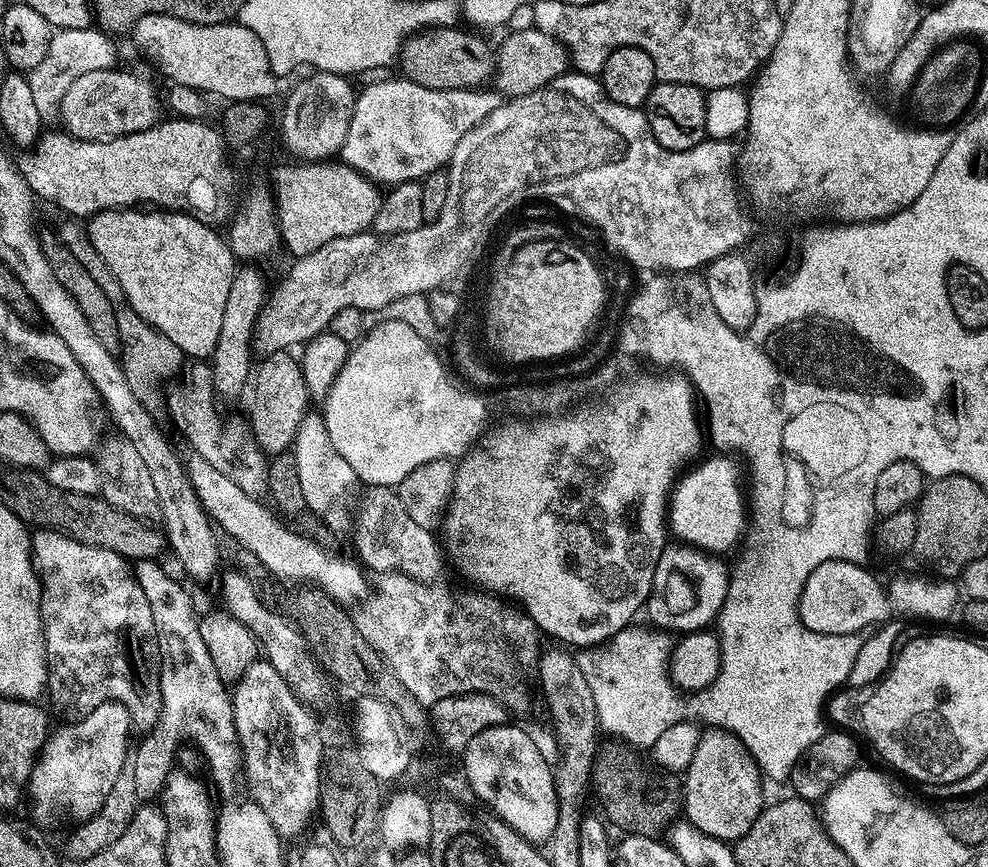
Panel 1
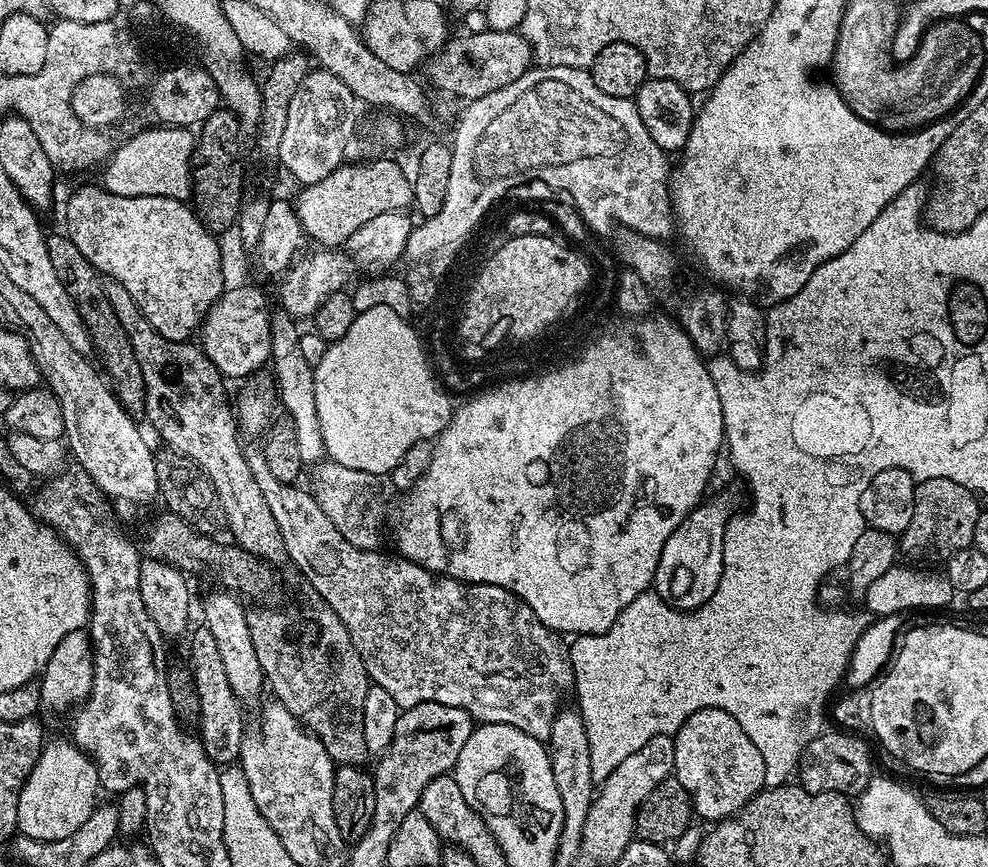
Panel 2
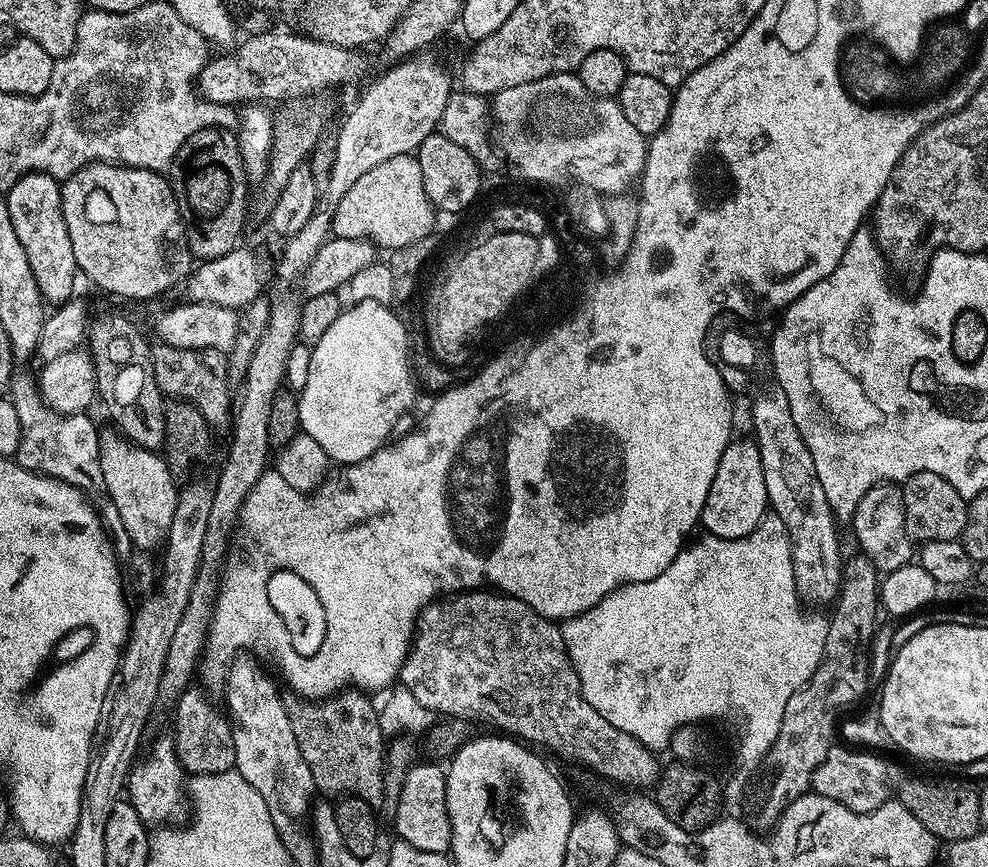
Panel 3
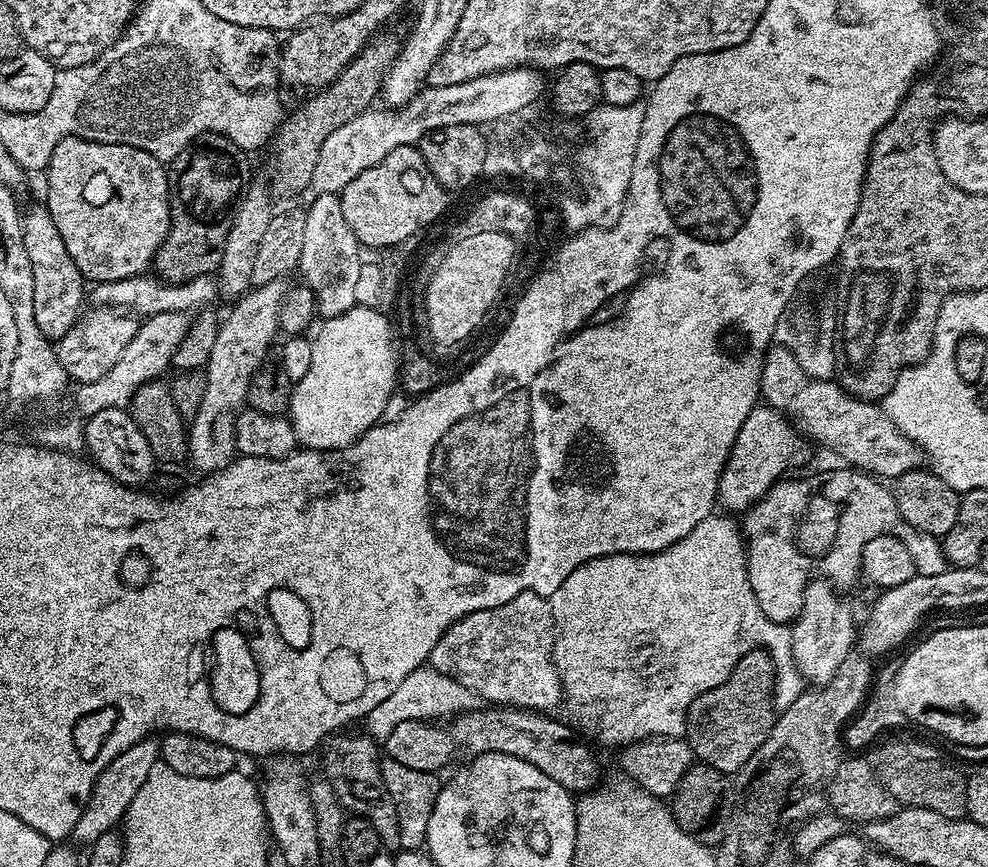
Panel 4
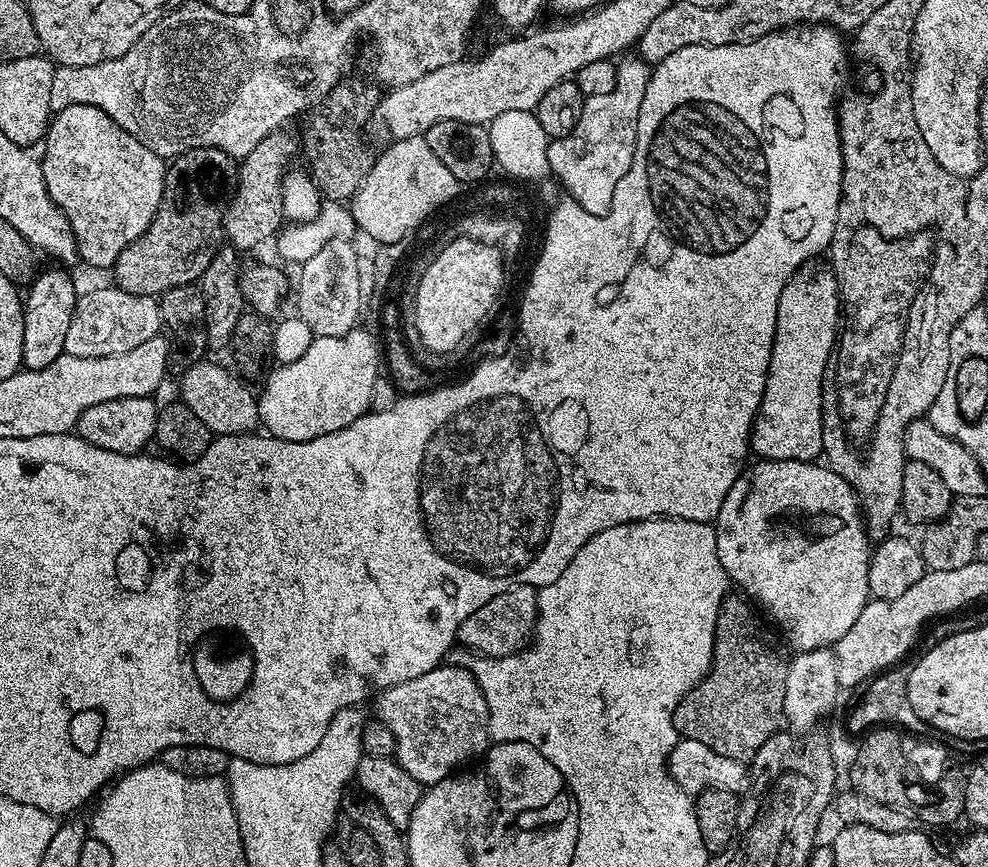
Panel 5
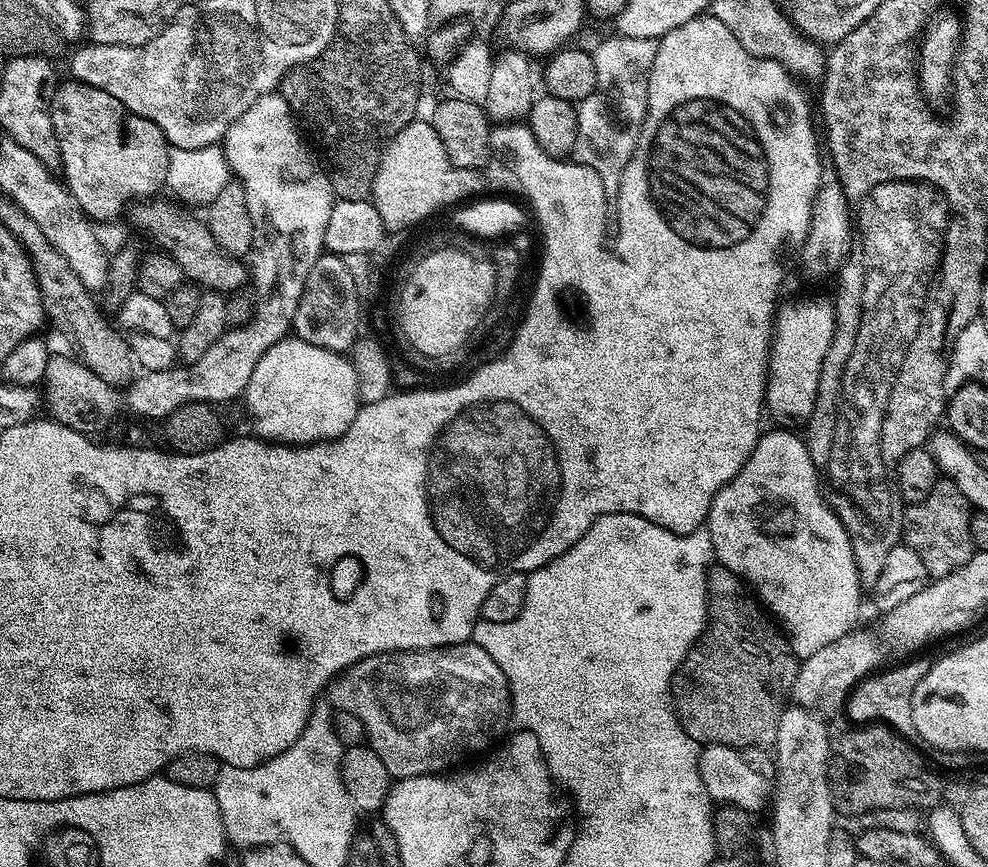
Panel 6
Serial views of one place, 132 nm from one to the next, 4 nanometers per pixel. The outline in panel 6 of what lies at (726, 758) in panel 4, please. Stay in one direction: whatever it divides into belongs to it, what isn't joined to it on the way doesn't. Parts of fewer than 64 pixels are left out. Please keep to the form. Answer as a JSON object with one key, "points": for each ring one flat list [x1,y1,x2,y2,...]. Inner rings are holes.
{"points":[[709,567,708,618,704,634,688,651,688,657,680,663,680,669,672,679,670,704,680,729,700,746,725,744,731,748,767,749,775,745,778,722,796,681,797,667,798,658,792,653,792,647,761,605,746,591,744,581,729,568]]}

